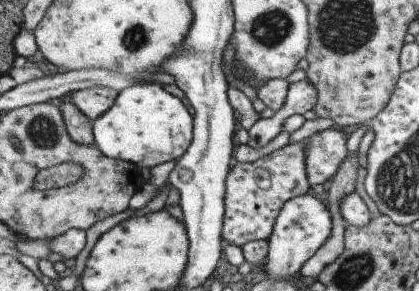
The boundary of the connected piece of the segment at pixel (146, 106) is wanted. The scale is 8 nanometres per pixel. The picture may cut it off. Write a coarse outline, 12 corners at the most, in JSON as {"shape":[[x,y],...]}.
{"shape":[[160,84],[124,89],[93,121],[107,157],[179,160],[194,117]]}

